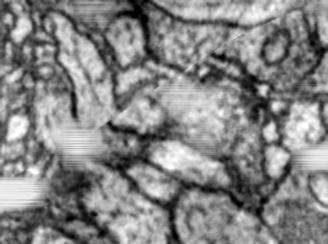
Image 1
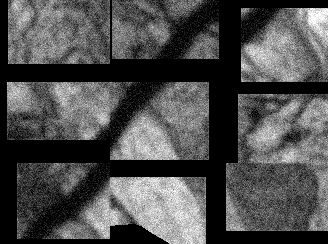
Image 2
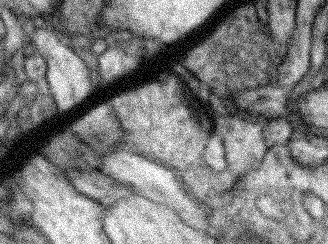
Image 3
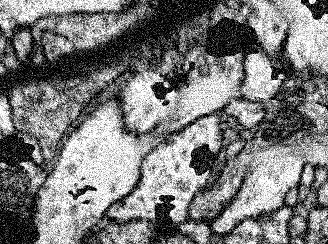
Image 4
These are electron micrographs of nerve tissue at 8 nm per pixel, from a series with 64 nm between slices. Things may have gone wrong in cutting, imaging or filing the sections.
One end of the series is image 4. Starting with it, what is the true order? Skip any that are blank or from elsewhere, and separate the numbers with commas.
4, 2, 1, 3

